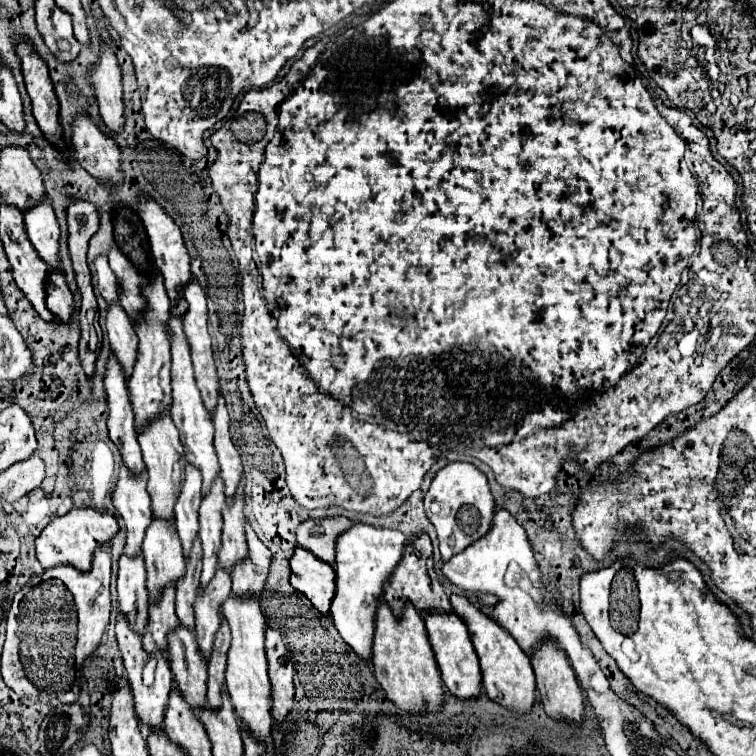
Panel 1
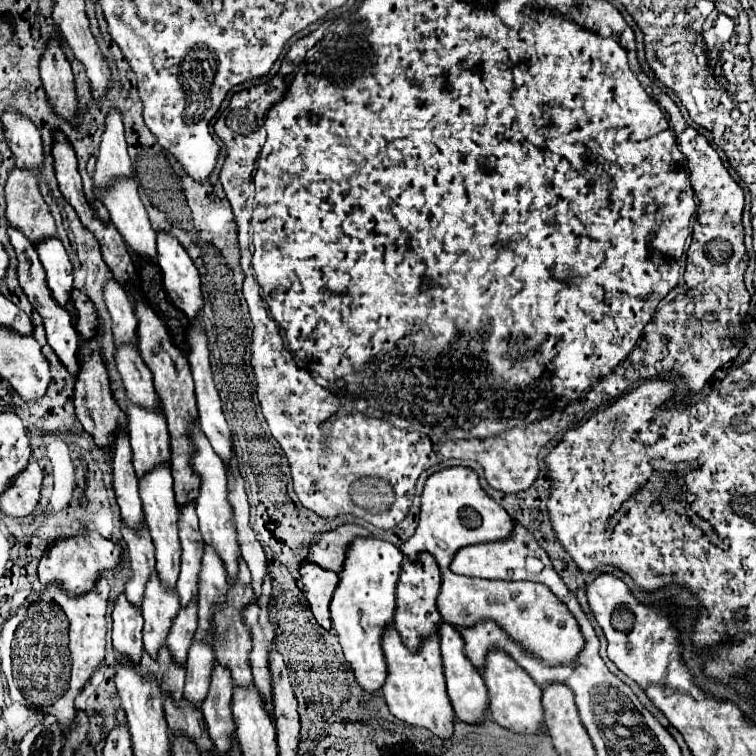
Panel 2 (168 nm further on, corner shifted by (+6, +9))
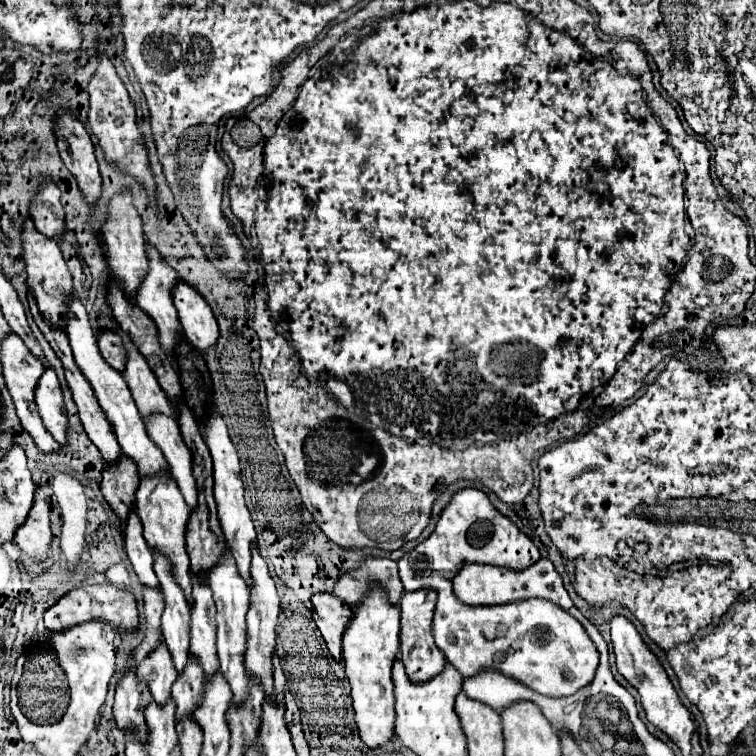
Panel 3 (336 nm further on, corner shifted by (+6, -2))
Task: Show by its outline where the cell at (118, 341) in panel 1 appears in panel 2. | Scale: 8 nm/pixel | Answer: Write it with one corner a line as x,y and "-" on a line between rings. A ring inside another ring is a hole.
132,345
116,349
116,365
130,401
136,405
154,405
154,401
158,401
150,369
146,369
140,353

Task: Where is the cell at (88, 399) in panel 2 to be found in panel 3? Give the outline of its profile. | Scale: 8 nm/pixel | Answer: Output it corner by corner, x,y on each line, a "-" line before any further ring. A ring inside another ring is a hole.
120,454
116,462
104,464
100,490
120,520
126,520
126,512
130,512
130,504
134,504
136,486
138,486
138,468
130,456

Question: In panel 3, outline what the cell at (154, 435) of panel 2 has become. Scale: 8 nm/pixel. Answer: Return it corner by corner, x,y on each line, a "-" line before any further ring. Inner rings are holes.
164,470
156,476
144,476
140,478
138,490
136,490
136,508
138,516
144,526
144,538
152,548
158,548
164,552
174,566
174,576
180,588
186,594
186,600
190,602
190,560
186,556
186,546
184,546
184,532
186,532
186,520
190,516
190,508
186,506
186,500
172,478
170,470

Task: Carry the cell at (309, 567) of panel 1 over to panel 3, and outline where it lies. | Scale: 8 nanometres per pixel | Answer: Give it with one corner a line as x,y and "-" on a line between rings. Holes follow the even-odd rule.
320,592
312,596
312,612
314,622
322,632
322,638
334,656
334,660
342,658
342,628
346,628
346,618
350,620
350,608
338,600
334,594

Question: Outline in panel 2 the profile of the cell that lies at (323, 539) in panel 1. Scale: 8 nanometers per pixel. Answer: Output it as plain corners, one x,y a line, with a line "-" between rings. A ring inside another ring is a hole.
352,523
342,525
336,531
320,533
316,537
316,543
312,545
312,555
316,565
334,573
342,573
342,561
346,561
346,545
350,545
354,537
372,537
372,533

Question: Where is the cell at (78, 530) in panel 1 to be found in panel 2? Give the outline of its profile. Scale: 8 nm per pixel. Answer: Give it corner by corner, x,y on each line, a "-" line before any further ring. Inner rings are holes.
86,531
82,537
72,539
60,539
54,545
50,545
40,559
38,565
38,577
44,587
58,585
62,591
66,591
70,597
80,597
94,589
98,577
104,571
116,571
122,561
122,547
116,541
108,541
100,537
96,531

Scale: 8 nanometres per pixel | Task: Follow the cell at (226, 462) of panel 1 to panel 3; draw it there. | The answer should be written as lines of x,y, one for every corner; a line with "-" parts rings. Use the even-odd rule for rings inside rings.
252,548
252,564
250,564
250,610
246,616
246,624
248,624
248,650
246,650
246,668
250,672
254,672
260,678
260,684
264,688
264,692
270,692
270,676
272,676
272,654
274,654
274,646
276,646
276,634
274,634
274,626
276,626
276,616
280,612
280,598
276,594
276,586
272,576
268,574
268,566
262,560
262,556
258,554
258,548

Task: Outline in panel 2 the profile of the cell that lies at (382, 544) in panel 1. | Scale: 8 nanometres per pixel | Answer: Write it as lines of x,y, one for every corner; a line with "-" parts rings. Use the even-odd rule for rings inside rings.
356,539
348,547
348,557
332,597
332,625
340,639
346,661
350,663
360,689
366,693
378,693
388,677
386,659
382,653
382,635
392,625
396,609
396,583
402,567
402,551
380,539

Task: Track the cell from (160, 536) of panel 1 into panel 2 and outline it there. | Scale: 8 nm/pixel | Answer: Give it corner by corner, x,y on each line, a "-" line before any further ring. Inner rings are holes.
152,573
142,603
144,651
150,657
158,657
158,651
164,647
170,633
170,621
174,621
174,613
178,613
178,609
178,593
168,593
160,583
158,573

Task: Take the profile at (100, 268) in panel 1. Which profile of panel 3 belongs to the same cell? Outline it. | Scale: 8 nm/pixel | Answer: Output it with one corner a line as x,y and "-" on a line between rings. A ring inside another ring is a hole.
124,336
124,350
126,350
126,368
122,374
128,382
128,388
140,414
146,416
146,412
162,412
166,416
172,416
174,412
170,400
166,398
166,392
158,384
158,378
150,370
142,352
134,346
134,342
128,336

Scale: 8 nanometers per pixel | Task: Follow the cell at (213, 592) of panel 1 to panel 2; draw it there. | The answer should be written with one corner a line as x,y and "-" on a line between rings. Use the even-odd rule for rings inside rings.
192,643
186,663
186,687
184,699
198,707
206,699
206,689
210,687
210,669
214,665
214,653
208,643

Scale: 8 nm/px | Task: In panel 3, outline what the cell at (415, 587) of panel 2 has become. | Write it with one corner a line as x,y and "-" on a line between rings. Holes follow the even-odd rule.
422,588
418,592
404,592
402,602
400,602
400,610
402,610
402,624
400,624
400,660
406,666
406,674
414,682
430,680
446,664
446,658
436,648
434,638
432,638
434,606
436,606
436,590
432,590
432,588

